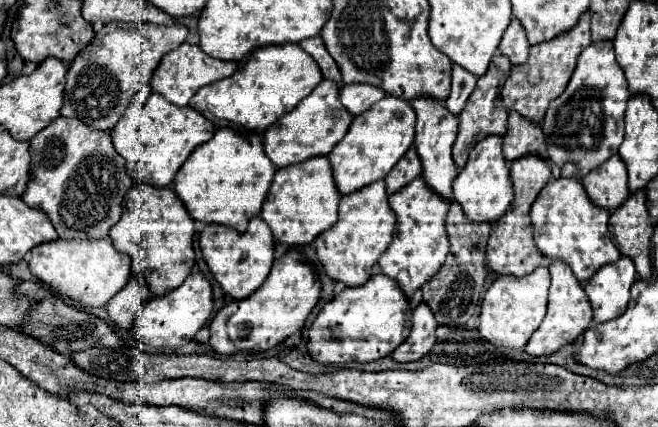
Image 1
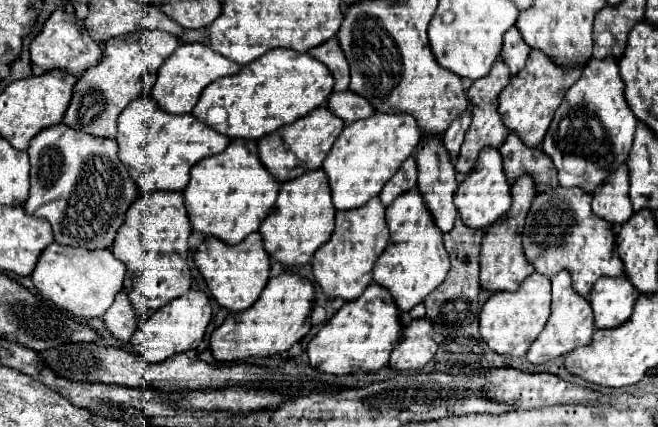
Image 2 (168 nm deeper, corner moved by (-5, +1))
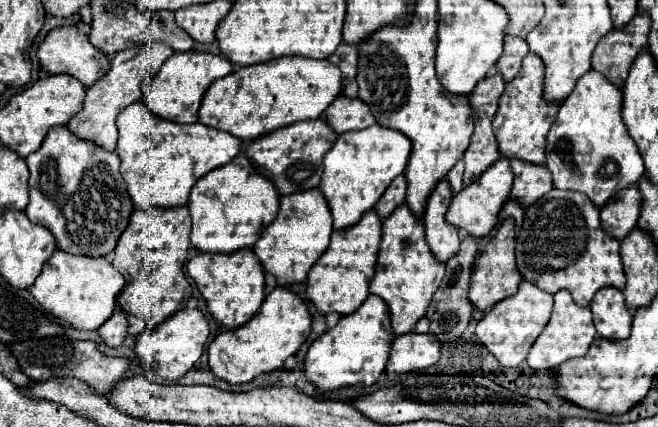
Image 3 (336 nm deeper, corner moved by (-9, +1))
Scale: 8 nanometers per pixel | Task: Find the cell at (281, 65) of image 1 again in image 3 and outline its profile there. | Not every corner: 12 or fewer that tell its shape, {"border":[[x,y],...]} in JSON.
{"border":[[282,56],[214,80],[200,122],[240,140],[316,120],[328,60]]}

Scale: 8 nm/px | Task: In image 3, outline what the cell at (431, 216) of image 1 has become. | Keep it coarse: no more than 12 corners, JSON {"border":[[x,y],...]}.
{"border":[[408,204],[382,222],[370,294],[396,336],[414,330],[444,278]]}

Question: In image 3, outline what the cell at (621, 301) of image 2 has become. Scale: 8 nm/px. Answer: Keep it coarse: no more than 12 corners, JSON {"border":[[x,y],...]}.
{"border":[[600,288],[590,304],[602,338],[628,338],[622,290]]}

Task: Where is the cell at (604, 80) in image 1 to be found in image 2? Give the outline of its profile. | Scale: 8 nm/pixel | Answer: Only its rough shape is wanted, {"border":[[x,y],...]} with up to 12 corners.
{"border":[[592,58],[542,152],[592,194],[628,160],[638,120],[614,58]]}

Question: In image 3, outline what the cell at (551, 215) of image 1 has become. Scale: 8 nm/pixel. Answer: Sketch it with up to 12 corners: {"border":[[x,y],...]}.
{"border":[[572,190],[526,208],[524,280],[588,306],[624,288],[616,238]]}

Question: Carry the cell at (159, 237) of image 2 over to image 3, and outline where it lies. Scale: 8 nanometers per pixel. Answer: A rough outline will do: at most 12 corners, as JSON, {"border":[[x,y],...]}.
{"border":[[186,206],[134,210],[112,264],[130,336],[190,300]]}

